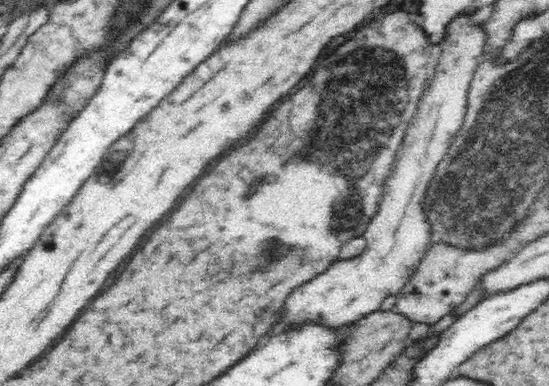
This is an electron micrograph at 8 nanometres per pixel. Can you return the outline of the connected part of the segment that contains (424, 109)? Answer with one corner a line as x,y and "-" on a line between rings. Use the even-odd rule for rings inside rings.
471,16
452,18
445,33
445,50
439,56
429,90
420,98
421,106
418,106
417,118
413,118
415,120
413,126
406,130
401,158
385,178
387,192
381,204
378,204
379,212
373,215
373,220
369,220
363,230
362,235
367,243
363,254
359,254
353,260
332,262
326,270
317,275
317,278
299,286
295,292
291,292
291,300
287,300
287,312
283,312
281,322
276,327
285,326
283,330
287,330
287,326
293,326
293,324
311,323
311,325
323,325
327,328
352,325
368,314
377,312
387,296
396,295
409,282
430,244
431,228
425,209
426,190
430,186
430,180
437,174
438,164
444,161
449,153
450,144
457,138
458,131
462,128
467,112
468,90
481,60
483,48
486,47
485,44
485,28
481,30
477,24
473,24

